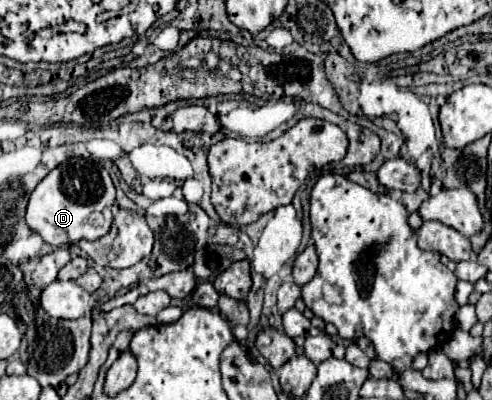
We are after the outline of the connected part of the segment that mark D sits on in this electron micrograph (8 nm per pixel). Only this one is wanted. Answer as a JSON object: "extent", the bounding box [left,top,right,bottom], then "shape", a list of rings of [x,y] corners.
{"extent":[26,158,116,246],"shape":[[[70,158],[56,166],[32,192],[26,224],[52,246],[74,244],[78,240],[96,240],[112,226],[112,204],[116,190],[108,170],[90,158]]]}

